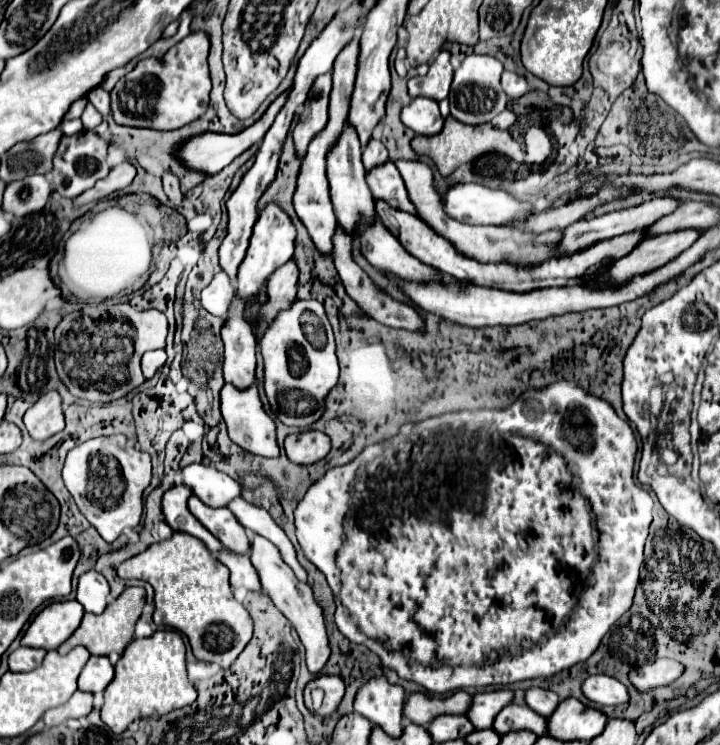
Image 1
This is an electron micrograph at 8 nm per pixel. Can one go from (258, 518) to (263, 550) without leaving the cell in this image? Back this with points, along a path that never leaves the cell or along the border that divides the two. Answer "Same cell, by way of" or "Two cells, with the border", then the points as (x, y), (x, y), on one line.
Two cells, with the border (251, 534), (259, 534), (272, 542), (279, 550), (282, 560), (288, 564), (289, 569), (292, 569), (295, 575)

